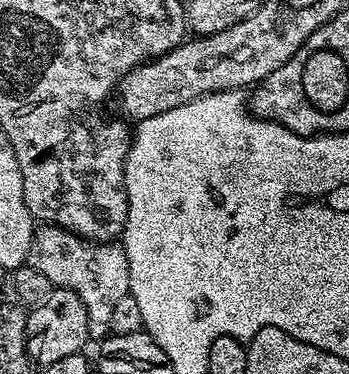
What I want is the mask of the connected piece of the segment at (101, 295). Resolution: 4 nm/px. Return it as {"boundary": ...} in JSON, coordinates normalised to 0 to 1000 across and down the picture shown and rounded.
{"boundary":[[[115,602],[92,620],[92,652],[80,679],[77,711],[109,719],[109,730],[132,738],[132,751],[149,757],[152,770],[186,767],[223,794],[235,794],[235,816],[246,816],[246,848],[252,850],[252,893],[266,909],[284,912],[315,888],[315,856],[327,840],[327,824],[350,794],[372,786],[372,709],[361,698],[361,676],[341,647],[269,650],[261,639],[238,639],[215,628],[209,618],[192,618],[175,607]]]}

